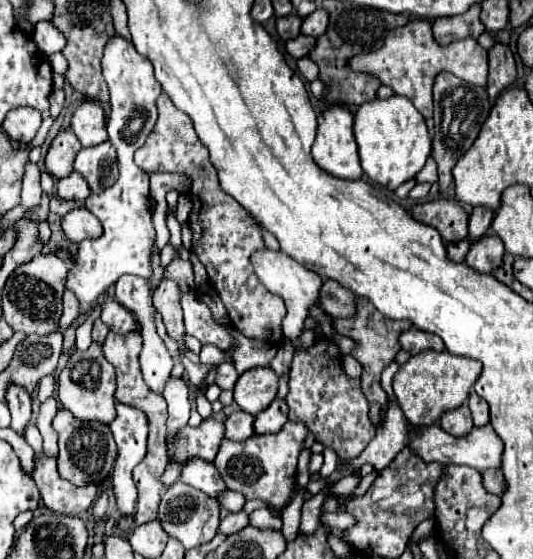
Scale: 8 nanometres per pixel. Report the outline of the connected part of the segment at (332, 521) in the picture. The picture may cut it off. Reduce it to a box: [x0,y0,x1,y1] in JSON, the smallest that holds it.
[321,512,355,530]

